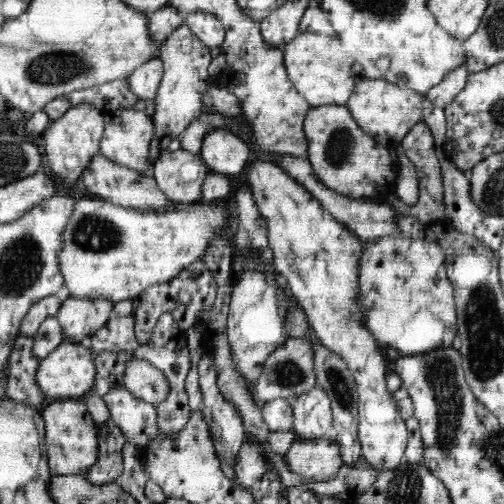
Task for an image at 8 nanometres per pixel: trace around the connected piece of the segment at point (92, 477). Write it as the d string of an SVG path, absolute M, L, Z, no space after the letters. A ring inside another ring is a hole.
M109 421L97 424L98 452L96 462L83 474L85 480L96 486L112 483L123 473L122 447L124 434Z

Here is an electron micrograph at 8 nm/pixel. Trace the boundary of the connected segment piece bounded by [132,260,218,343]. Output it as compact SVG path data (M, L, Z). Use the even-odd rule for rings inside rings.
M198 260L188 264L172 280L146 288L146 291L142 292L141 296L132 299L136 339L140 343L145 343L150 339L158 318L165 313L173 314L182 330L195 327L199 312L213 307L216 292L218 292L218 285L214 282L213 274L207 270L202 261Z

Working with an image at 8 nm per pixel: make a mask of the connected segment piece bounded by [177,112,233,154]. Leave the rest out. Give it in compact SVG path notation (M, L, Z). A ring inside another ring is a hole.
M216 112L216 114L202 114L200 118L196 118L196 120L193 120L177 137L178 140L180 140L181 148L184 150L187 150L188 152L191 152L192 154L199 154L201 151L201 144L203 141L203 136L206 136L206 133L209 133L210 131L213 131L216 128L223 128L224 125L230 125L230 127L233 124L225 124L225 120L223 120L223 116L219 116Z

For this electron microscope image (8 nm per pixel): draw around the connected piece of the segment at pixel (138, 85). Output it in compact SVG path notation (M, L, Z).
M160 56L147 60L128 76L130 91L139 99L154 99L163 75L164 65Z

